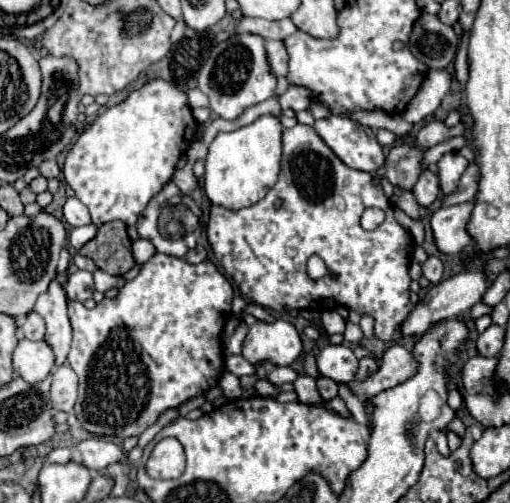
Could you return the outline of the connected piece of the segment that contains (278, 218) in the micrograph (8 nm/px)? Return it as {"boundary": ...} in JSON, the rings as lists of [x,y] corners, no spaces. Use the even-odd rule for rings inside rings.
{"boundary":[[[297,123],[295,127],[291,129],[285,129],[283,131],[283,159],[281,159],[281,173],[279,173],[279,181],[275,183],[275,187],[255,205],[251,207],[245,207],[245,209],[239,209],[239,211],[231,211],[231,209],[225,209],[221,205],[213,205],[211,207],[211,217],[209,217],[209,223],[207,223],[207,239],[211,243],[211,249],[215,253],[215,259],[219,261],[219,265],[225,269],[227,275],[233,277],[233,281],[239,285],[241,293],[251,299],[253,303],[257,305],[263,305],[263,307],[269,307],[273,311],[285,311],[285,309],[311,309],[311,311],[327,311],[327,309],[337,309],[337,307],[347,307],[347,309],[353,309],[357,311],[359,315],[369,315],[373,317],[375,321],[375,337],[381,339],[381,341],[387,341],[387,343],[397,343],[403,339],[403,333],[399,333],[399,325],[403,325],[403,321],[407,319],[407,313],[411,313],[413,305],[409,301],[409,283],[411,283],[411,277],[407,273],[409,269],[409,247],[415,247],[413,245],[413,237],[411,233],[401,227],[393,215],[393,205],[389,203],[387,195],[383,193],[381,185],[375,185],[373,183],[373,175],[371,173],[365,173],[365,171],[355,171],[355,169],[349,169],[341,159],[337,159],[337,155],[323,143],[323,139],[313,131],[313,127],[309,125],[301,125]],[[369,207],[379,207],[385,211],[385,221],[375,229],[375,231],[365,231],[361,225],[359,225],[359,219],[363,215],[365,209]],[[311,255],[319,255],[327,269],[333,271],[337,275],[337,279],[331,279],[329,275],[321,277],[321,279],[311,279],[307,275],[307,259]]]}

